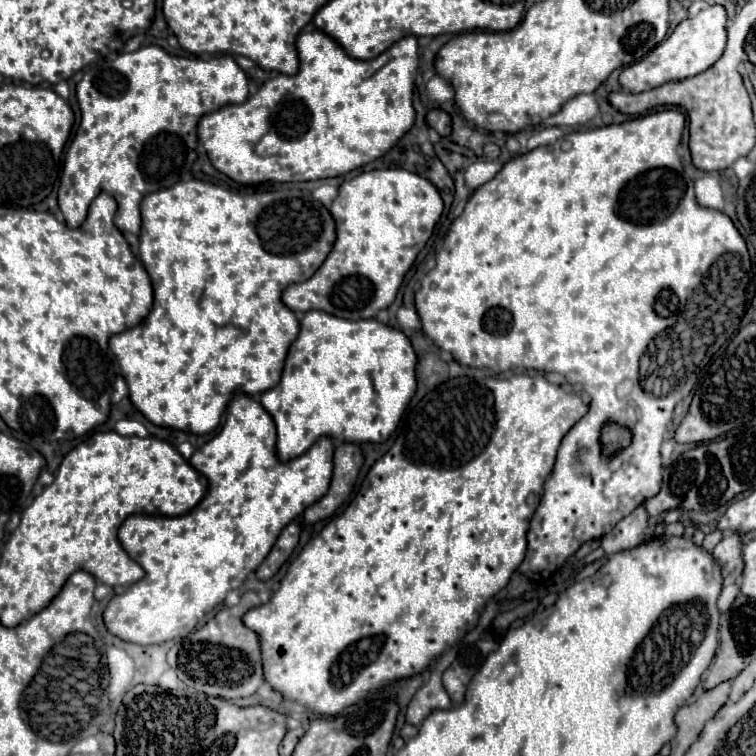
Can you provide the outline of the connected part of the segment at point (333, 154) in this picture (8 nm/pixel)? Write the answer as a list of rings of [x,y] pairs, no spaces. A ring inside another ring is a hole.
[[[304,32],[298,36],[296,40],[296,48],[298,48],[298,56],[300,56],[300,70],[296,76],[276,76],[272,80],[268,80],[256,96],[248,98],[244,104],[230,104],[224,106],[216,112],[210,112],[206,116],[200,118],[198,122],[198,138],[204,144],[208,158],[212,162],[212,166],[216,170],[220,170],[222,174],[226,174],[228,178],[232,178],[234,182],[240,184],[258,184],[258,182],[298,182],[298,180],[322,180],[322,178],[334,178],[340,174],[346,174],[350,170],[356,170],[368,162],[374,162],[376,158],[384,156],[388,150],[392,150],[398,140],[414,126],[416,120],[416,110],[414,110],[414,80],[418,76],[418,38],[416,36],[406,36],[400,42],[392,44],[386,52],[382,52],[378,58],[372,60],[354,60],[350,58],[342,46],[338,46],[338,42],[334,38],[330,38],[324,32]]]

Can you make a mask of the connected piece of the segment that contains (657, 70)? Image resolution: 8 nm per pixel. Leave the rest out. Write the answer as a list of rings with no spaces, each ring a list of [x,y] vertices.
[[[720,4],[708,6],[708,8],[700,10],[694,18],[682,20],[674,28],[674,32],[668,38],[664,38],[648,56],[644,56],[642,60],[638,60],[632,66],[626,66],[620,72],[622,88],[626,92],[644,92],[644,90],[652,90],[656,86],[662,86],[670,80],[682,80],[682,78],[690,78],[690,76],[704,72],[724,54],[726,20],[728,20],[726,8]]]

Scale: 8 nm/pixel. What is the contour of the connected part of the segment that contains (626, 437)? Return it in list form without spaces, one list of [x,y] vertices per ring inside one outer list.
[[[608,422],[600,432],[600,446],[604,456],[614,456],[632,442],[632,432],[616,422]]]

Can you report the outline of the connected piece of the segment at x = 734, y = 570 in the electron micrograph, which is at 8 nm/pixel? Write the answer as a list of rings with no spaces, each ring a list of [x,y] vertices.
[[[732,532],[726,534],[724,540],[712,550],[714,558],[722,564],[722,576],[724,576],[724,584],[736,582],[742,576],[742,568],[744,568],[744,558],[742,558],[742,534]]]

